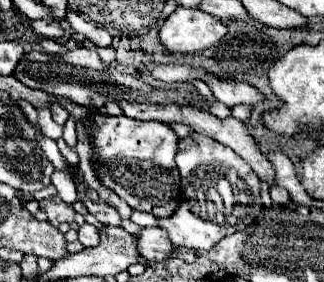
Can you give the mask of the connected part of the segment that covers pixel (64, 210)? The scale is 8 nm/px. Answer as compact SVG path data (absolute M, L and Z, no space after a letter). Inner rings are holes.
M57 197L57 201L55 201L55 199L49 199L49 205L47 205L47 203L41 203L41 209L47 211L49 223L51 223L53 227L59 227L59 225L65 223L65 221L67 221L67 223L73 223L73 215L75 215L73 207L67 205L65 201L61 201L59 197Z

